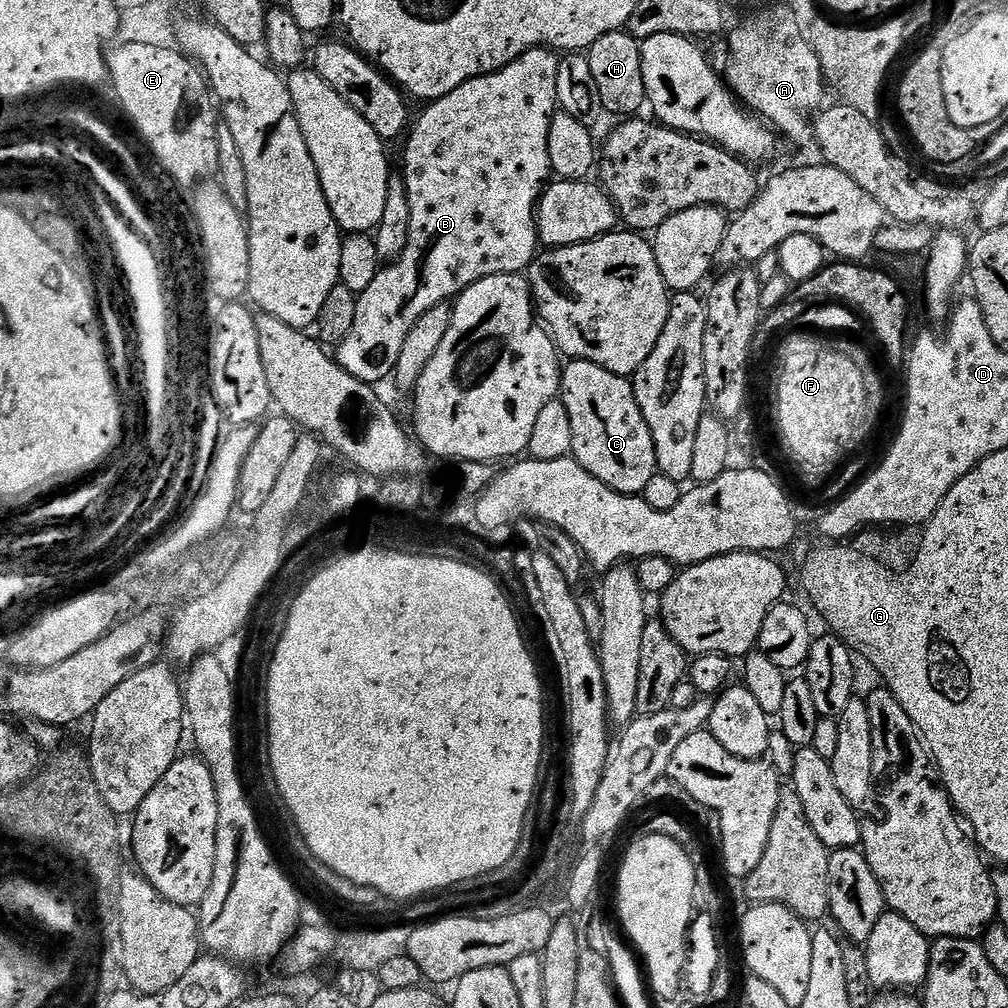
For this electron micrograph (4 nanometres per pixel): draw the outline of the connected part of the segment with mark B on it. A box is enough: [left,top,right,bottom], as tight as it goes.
[334,48,561,386]

